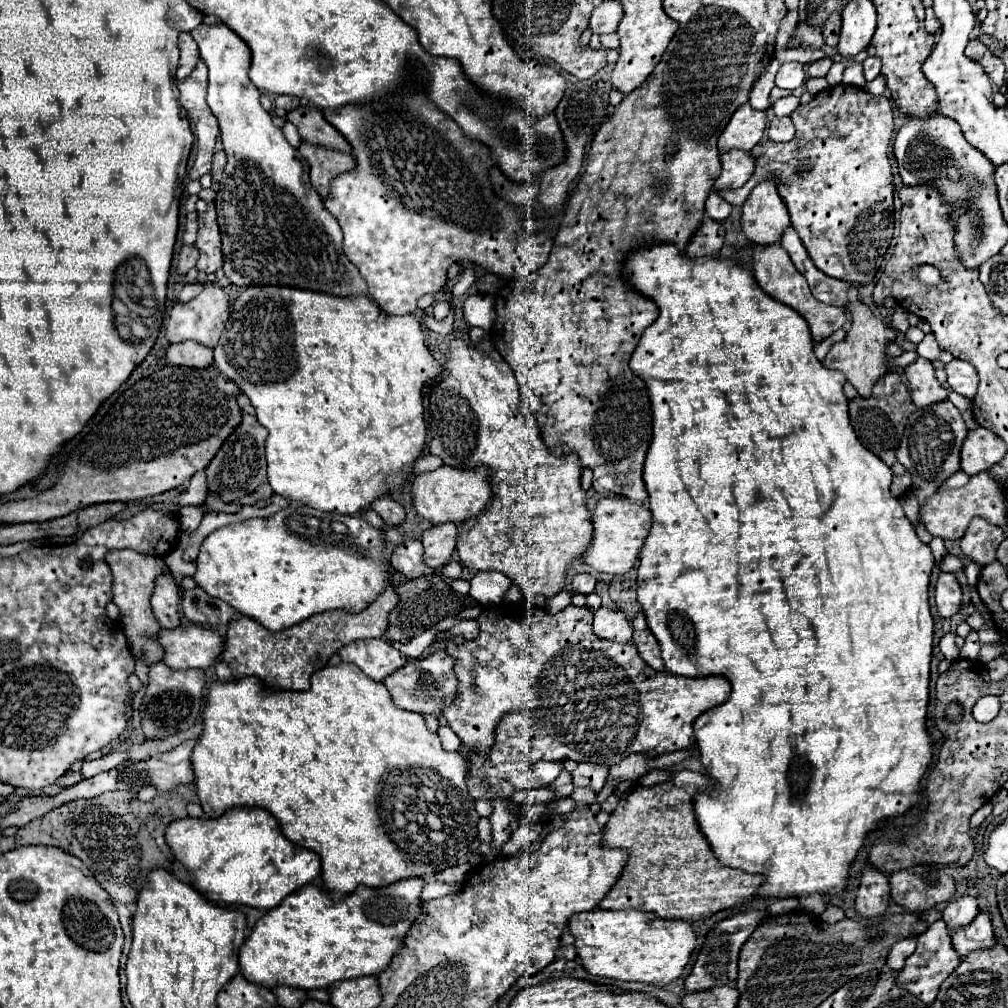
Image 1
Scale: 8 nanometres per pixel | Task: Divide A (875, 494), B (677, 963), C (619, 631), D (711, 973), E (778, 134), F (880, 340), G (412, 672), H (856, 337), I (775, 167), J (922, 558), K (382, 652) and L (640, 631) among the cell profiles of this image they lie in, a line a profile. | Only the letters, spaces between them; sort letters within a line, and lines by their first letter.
A J
B
C
D
E
F H
G
I
K
L

